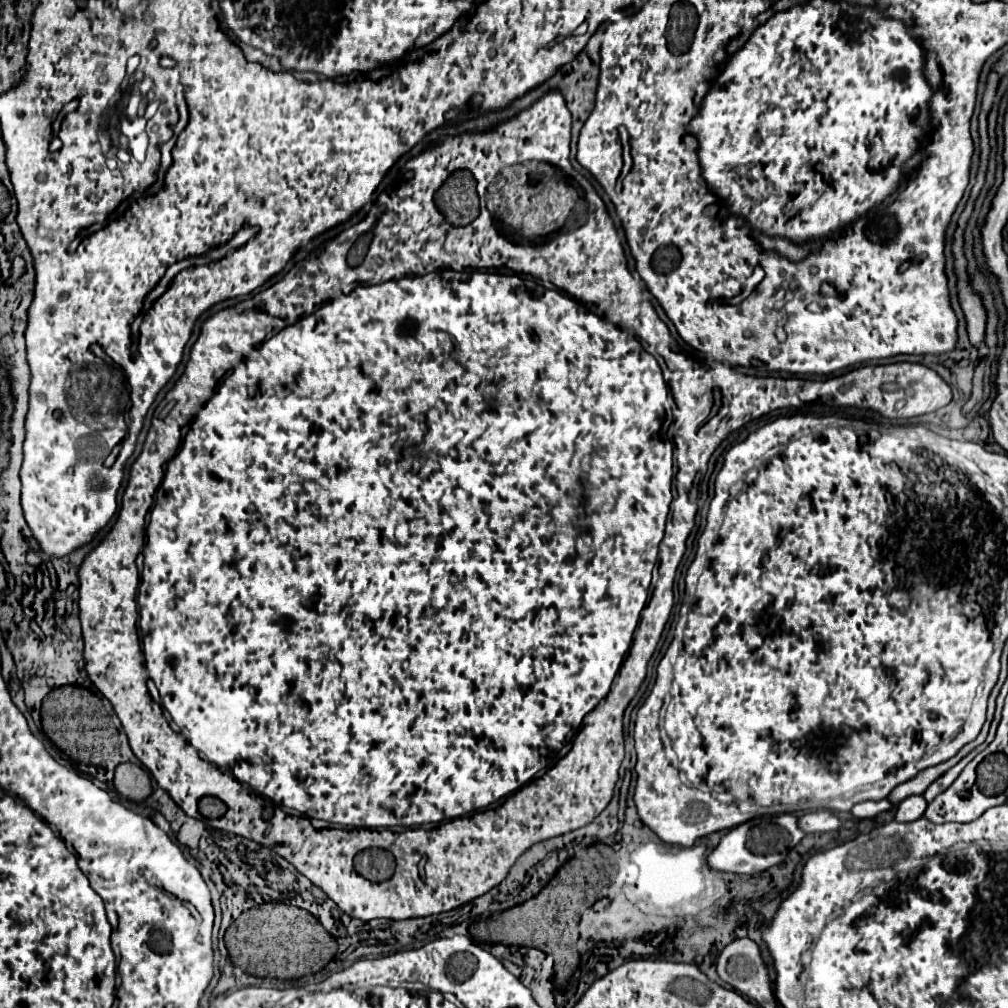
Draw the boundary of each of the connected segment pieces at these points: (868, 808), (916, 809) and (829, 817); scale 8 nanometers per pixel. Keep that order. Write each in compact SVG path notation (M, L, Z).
M889 799L887 801L863 801L861 805L855 805L851 813L857 819L875 819L877 815L891 811L891 809L893 809L893 805Z
M911 795L909 799L901 801L899 807L897 807L897 813L895 813L895 819L897 821L917 821L919 817L923 817L927 809L927 801L923 795Z
M815 811L801 817L801 829L805 829L805 833L837 831L839 827L841 827L841 819L831 811Z

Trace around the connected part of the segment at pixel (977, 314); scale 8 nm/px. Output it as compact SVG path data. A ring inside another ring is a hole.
M957 261L955 263L957 297L959 297L959 305L961 305L963 315L965 315L965 321L967 321L969 341L971 341L973 347L977 347L985 339L985 309L983 309L981 299L971 293L969 279L967 279L963 267L965 267L965 261Z

